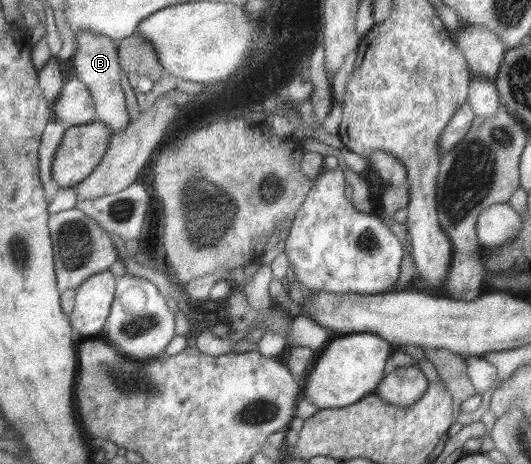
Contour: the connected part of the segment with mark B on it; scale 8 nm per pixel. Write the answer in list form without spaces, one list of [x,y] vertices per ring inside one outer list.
[[[82,31],[77,33],[77,54],[75,68],[78,76],[88,83],[96,98],[100,121],[112,126],[114,133],[126,130],[132,124],[126,92],[122,88],[121,46],[122,40],[102,36],[98,32]]]

